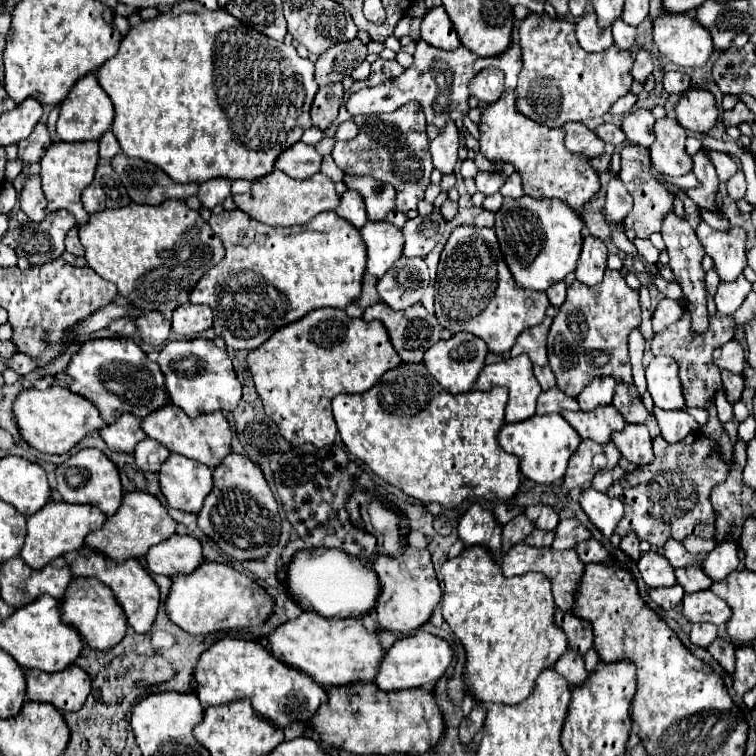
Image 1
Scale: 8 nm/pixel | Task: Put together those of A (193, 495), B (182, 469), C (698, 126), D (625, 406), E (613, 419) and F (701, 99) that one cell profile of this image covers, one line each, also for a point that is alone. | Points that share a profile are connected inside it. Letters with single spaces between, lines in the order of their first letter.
A B
C F
D
E

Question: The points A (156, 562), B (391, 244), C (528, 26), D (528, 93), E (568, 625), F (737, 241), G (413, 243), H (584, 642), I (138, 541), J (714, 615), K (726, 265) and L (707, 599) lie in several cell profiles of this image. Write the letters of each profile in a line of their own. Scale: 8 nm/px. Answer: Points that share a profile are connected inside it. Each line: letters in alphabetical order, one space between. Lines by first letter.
A
B
C D
E H
F K
G
I
J L

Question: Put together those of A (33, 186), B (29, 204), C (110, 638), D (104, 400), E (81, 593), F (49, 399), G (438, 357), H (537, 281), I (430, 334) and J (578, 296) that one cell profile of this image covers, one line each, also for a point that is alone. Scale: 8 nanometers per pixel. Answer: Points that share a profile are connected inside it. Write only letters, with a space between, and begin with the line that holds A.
A B
C E
D
F
G
H
I
J

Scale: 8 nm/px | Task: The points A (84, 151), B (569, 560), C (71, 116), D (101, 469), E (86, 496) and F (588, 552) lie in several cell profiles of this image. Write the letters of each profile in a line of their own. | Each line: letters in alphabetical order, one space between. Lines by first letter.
A
B
C
D E
F

